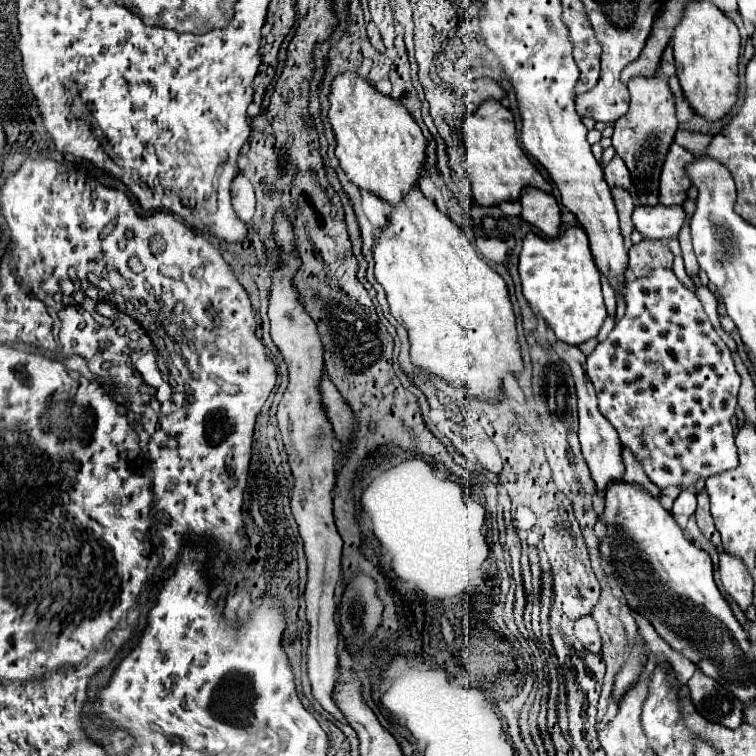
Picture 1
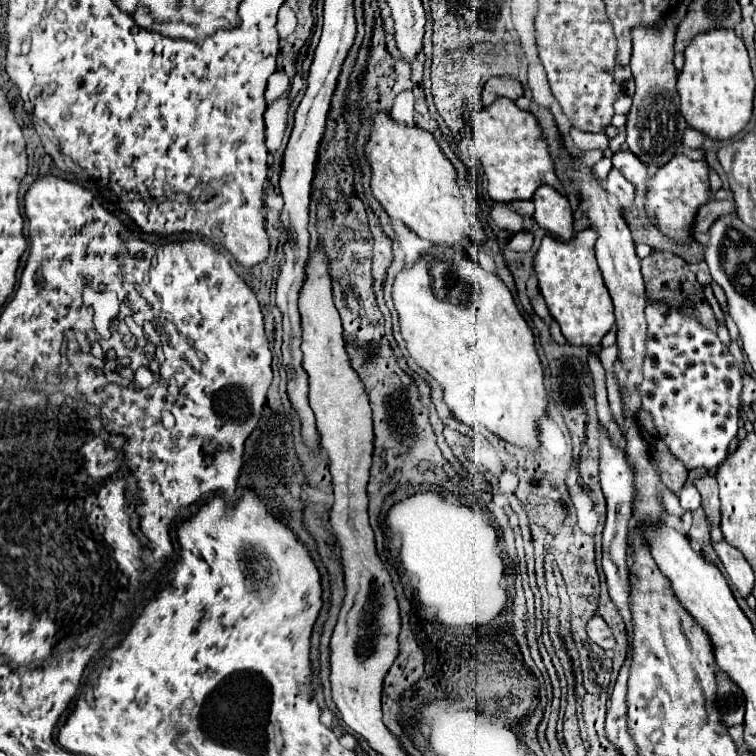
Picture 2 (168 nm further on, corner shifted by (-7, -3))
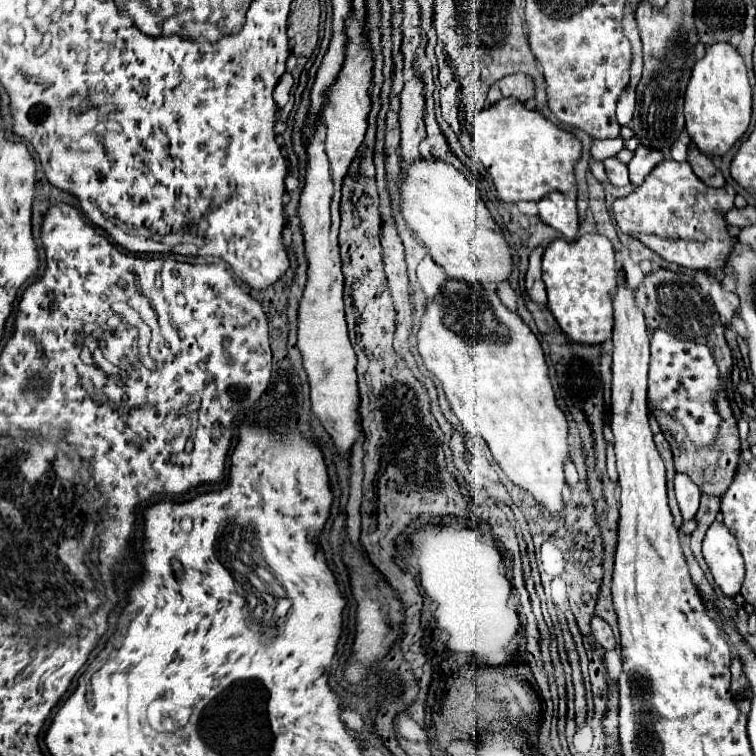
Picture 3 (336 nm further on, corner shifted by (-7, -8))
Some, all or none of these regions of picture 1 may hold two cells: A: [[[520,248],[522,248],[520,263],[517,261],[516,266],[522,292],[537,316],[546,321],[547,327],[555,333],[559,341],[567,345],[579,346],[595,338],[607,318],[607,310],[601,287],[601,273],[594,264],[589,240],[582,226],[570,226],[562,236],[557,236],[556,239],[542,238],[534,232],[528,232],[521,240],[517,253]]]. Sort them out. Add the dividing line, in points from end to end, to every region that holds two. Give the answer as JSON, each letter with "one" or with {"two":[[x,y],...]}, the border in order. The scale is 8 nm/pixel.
{"A":"one"}

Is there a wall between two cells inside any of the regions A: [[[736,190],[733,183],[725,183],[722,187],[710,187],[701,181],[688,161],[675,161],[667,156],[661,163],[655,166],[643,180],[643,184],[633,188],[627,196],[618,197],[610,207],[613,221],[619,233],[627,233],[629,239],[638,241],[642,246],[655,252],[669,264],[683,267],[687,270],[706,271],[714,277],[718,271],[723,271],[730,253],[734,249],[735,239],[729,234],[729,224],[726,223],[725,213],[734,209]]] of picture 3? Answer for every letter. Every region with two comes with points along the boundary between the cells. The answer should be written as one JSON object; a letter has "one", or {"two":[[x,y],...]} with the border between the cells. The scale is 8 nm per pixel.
{"A":"one"}

